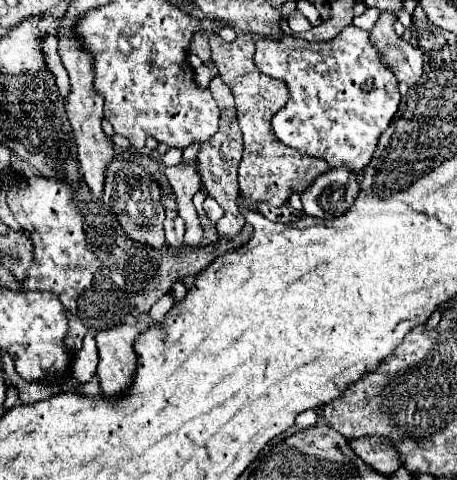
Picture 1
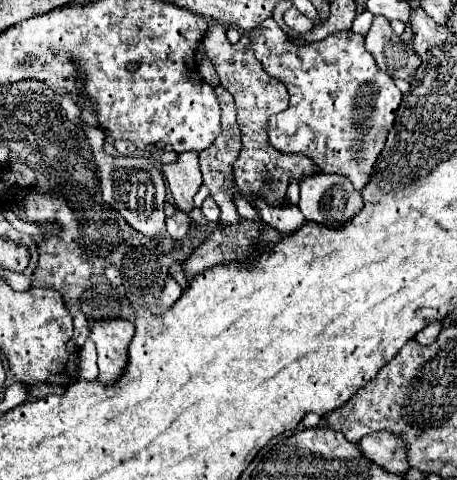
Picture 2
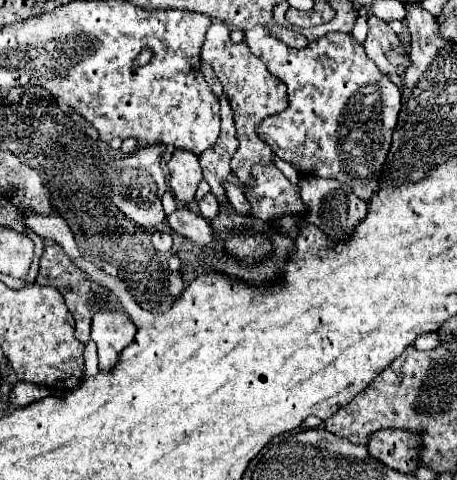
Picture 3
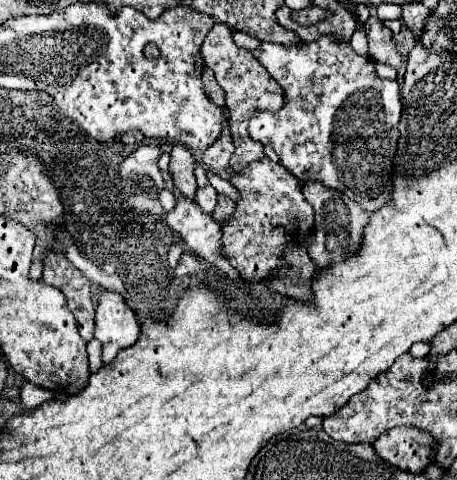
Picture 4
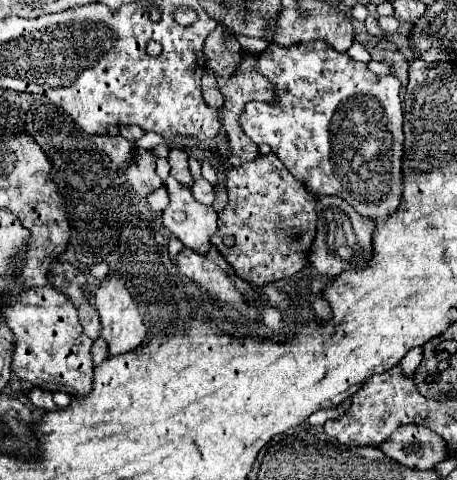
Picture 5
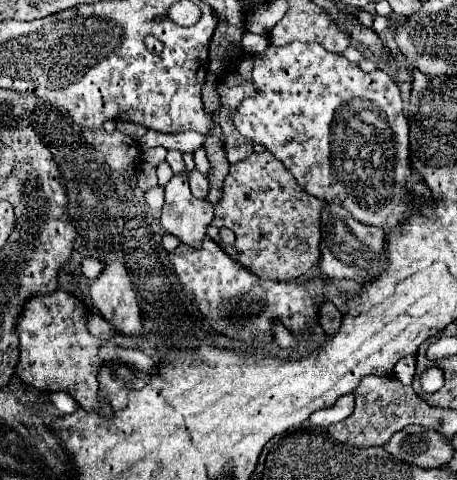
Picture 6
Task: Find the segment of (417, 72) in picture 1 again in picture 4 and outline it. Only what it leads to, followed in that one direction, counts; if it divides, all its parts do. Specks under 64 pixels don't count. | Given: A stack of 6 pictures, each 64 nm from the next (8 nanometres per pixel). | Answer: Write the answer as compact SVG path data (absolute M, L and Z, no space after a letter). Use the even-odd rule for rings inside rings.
M370 16L364 22L364 28L368 30L368 56L376 64L388 64L392 68L402 66L402 54L394 44L392 30L382 24L376 16Z

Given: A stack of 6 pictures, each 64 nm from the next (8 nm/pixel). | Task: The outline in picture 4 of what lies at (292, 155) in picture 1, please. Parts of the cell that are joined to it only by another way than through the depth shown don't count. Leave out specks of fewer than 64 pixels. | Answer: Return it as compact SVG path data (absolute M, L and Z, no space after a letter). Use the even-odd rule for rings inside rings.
M214 24L214 28L206 34L206 40L202 44L202 58L204 64L208 68L212 68L216 82L222 86L222 90L226 92L226 108L228 108L228 122L232 128L232 138L236 144L234 150L234 158L230 160L230 166L234 172L242 172L250 162L264 158L264 146L256 144L256 140L252 140L248 136L248 120L256 114L256 112L276 112L284 106L284 92L280 90L280 84L276 84L272 80L272 76L268 76L266 68L252 56L250 50L240 48L232 42L230 36L230 28L224 24Z

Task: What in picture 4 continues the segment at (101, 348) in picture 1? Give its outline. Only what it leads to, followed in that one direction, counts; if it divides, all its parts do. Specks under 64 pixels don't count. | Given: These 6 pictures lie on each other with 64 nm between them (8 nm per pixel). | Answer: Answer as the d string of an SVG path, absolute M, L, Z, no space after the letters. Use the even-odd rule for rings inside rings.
M102 290L96 308L94 338L102 344L102 362L108 364L116 354L132 346L140 336L136 314L126 306L120 294Z

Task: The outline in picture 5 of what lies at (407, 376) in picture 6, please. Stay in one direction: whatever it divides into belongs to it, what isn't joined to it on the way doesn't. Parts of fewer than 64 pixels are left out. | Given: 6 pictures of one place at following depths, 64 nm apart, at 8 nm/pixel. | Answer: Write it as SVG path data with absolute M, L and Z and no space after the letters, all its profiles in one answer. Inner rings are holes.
M410 348L408 350L408 354L402 358L404 360L402 368L406 370L406 374L410 374L410 372L414 372L414 368L418 368L418 364L422 362L422 354L424 354L422 348Z

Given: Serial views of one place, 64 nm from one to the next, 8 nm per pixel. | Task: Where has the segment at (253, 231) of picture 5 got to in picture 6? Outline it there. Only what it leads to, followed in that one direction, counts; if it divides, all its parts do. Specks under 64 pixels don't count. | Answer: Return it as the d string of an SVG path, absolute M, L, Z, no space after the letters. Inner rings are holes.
M270 152L252 154L232 164L224 180L224 196L214 208L214 222L208 236L232 260L248 268L260 280L290 282L308 272L318 262L320 246L320 210L326 202L310 196L298 186L294 176ZM230 228L236 234L234 246L220 242L218 230Z

